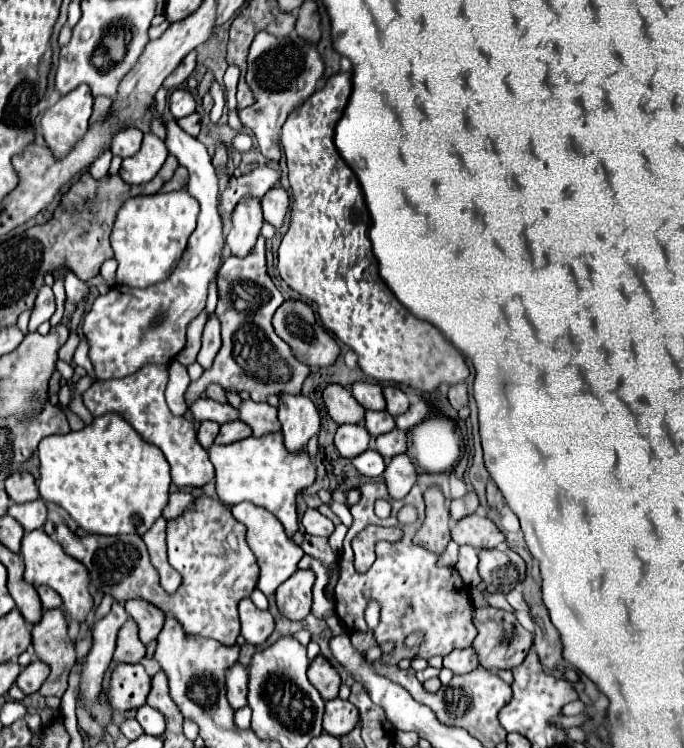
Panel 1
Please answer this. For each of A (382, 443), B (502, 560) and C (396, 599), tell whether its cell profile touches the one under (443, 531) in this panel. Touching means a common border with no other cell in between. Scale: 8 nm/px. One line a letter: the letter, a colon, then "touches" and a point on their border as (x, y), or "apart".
A: apart
B: apart
C: touches (420, 528)

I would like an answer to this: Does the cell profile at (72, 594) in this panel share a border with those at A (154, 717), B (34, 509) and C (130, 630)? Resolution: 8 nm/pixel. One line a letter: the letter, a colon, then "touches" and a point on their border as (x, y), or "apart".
A: apart
B: touches (33, 530)
C: apart

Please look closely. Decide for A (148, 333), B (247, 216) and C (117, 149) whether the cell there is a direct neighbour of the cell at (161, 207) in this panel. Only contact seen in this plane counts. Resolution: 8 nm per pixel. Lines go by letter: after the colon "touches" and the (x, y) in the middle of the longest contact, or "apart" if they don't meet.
A: touches (181, 255)
B: apart
C: apart

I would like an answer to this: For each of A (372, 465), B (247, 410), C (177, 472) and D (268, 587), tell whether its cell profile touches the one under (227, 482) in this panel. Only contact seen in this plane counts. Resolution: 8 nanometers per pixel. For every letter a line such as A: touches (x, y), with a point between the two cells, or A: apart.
A: apart
B: touches (266, 434)
C: touches (212, 463)
D: touches (269, 512)

